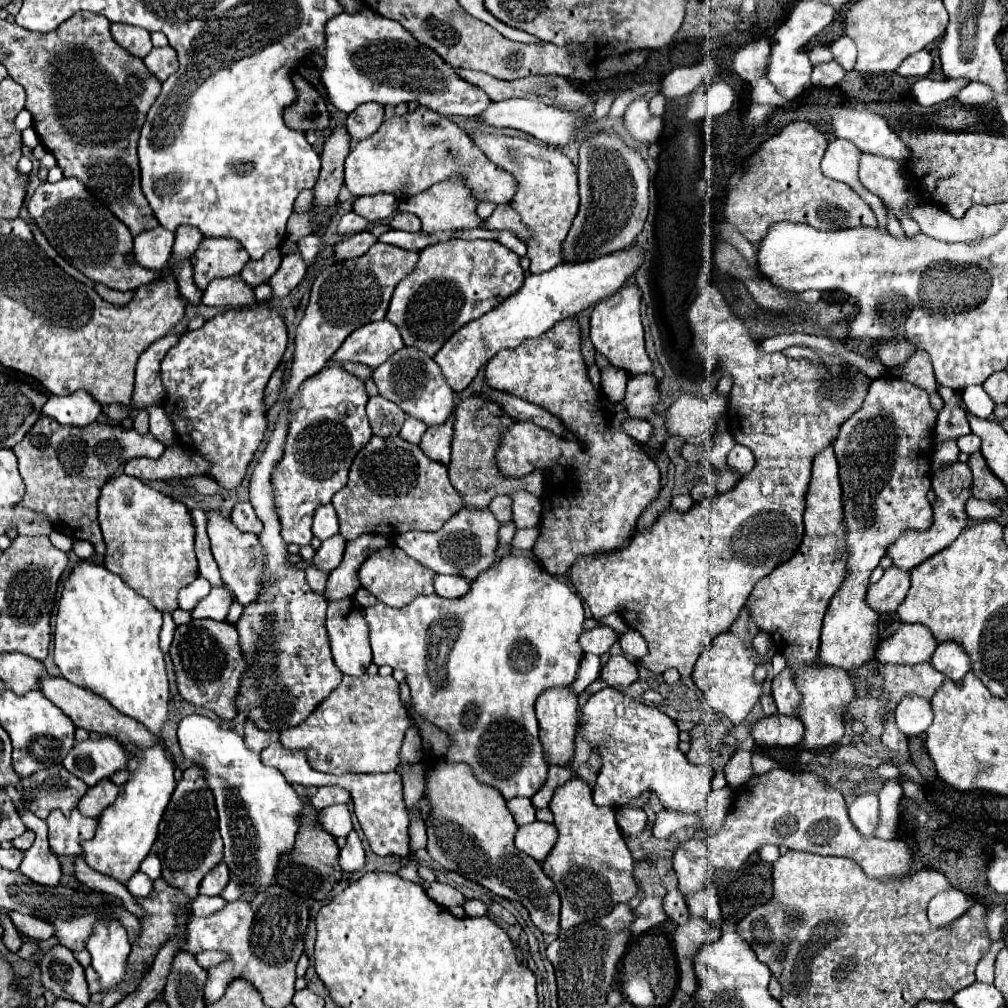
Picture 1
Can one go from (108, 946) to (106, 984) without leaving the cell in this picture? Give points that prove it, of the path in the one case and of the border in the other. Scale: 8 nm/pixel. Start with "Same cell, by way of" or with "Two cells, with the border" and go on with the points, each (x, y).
Same cell, by way of (111, 965)

